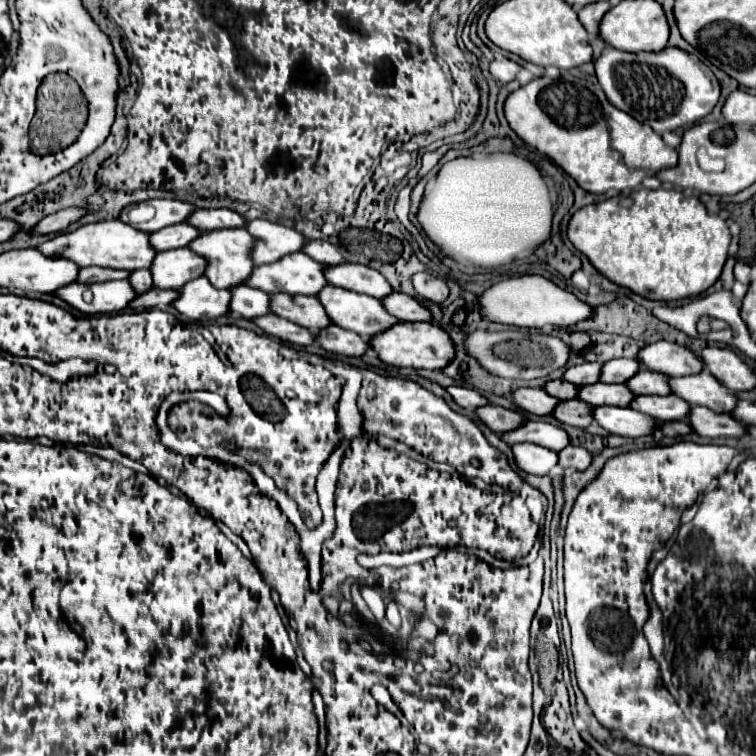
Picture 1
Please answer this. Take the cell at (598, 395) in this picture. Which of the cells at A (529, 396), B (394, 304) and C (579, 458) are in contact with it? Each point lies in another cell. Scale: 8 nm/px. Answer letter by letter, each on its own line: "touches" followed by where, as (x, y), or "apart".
A: apart
B: apart
C: apart

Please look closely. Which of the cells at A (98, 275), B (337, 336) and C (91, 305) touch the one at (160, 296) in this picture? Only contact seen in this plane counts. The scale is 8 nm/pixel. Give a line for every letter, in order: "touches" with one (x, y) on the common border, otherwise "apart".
A: apart
B: apart
C: touches (130, 301)

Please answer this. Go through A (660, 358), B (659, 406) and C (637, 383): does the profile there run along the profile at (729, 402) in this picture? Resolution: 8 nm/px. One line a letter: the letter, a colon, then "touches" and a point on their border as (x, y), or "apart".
A: touches (686, 375)
B: touches (681, 398)
C: touches (668, 384)

